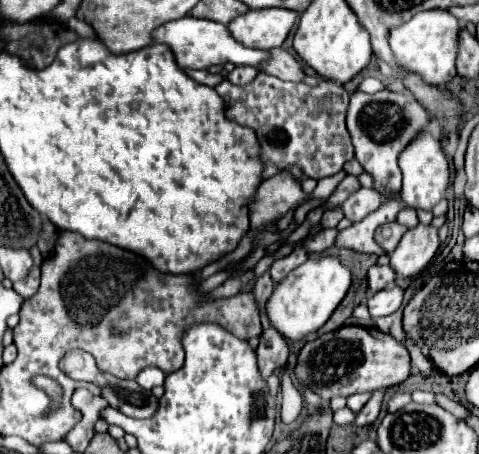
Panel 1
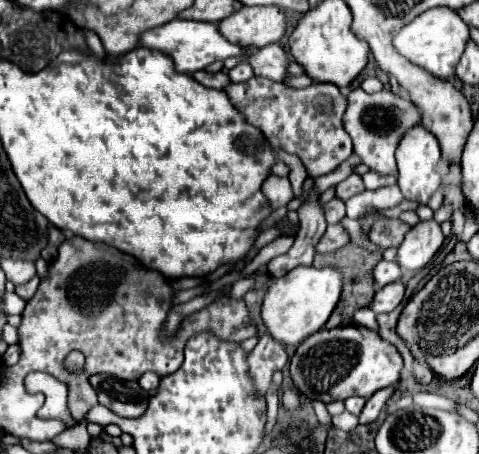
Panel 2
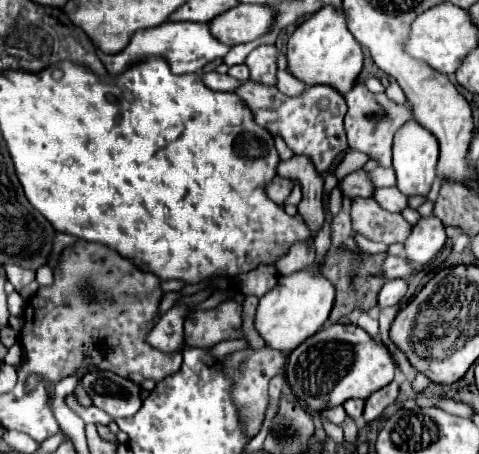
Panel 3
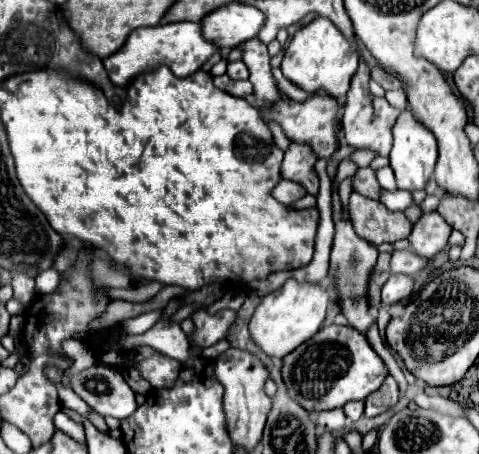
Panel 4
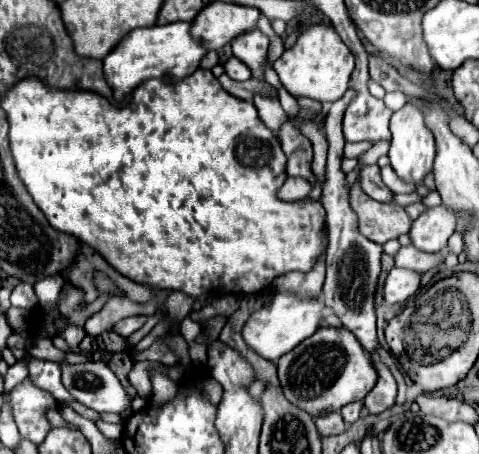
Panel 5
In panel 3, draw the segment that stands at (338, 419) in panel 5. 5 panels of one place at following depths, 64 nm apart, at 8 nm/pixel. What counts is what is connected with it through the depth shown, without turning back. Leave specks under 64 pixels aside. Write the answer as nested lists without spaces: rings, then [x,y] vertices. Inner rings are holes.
[[[336,406],[336,408],[326,408],[326,410],[320,414],[320,418],[340,426],[340,424],[344,422],[344,418],[346,418],[346,412],[344,412],[344,408],[342,408],[342,406]]]

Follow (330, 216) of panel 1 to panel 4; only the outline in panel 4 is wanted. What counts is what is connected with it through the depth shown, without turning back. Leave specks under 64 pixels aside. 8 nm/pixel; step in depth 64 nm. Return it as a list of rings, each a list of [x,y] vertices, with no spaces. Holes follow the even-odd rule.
[[[344,159],[338,167],[337,176],[332,183],[333,190],[337,191],[341,182],[347,177],[353,176],[357,170],[358,167],[353,162],[351,162],[349,159]]]

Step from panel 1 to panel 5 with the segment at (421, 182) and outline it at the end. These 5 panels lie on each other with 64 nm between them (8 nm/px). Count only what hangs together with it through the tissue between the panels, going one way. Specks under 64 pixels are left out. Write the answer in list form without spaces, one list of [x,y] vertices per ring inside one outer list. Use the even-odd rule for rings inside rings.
[[[406,104],[404,108],[400,108],[398,112],[392,114],[390,118],[390,132],[392,132],[392,146],[390,146],[390,162],[392,168],[406,180],[406,182],[422,182],[422,178],[426,176],[426,172],[432,170],[432,162],[434,162],[434,136],[432,132],[426,128],[424,124],[424,114],[414,106],[414,104]]]

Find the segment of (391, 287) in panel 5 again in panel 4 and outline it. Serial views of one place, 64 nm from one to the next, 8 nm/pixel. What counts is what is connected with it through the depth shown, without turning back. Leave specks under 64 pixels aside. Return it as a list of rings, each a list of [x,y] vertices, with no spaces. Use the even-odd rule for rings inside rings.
[[[392,274],[382,288],[382,304],[396,304],[408,298],[414,290],[414,278],[406,274]]]

